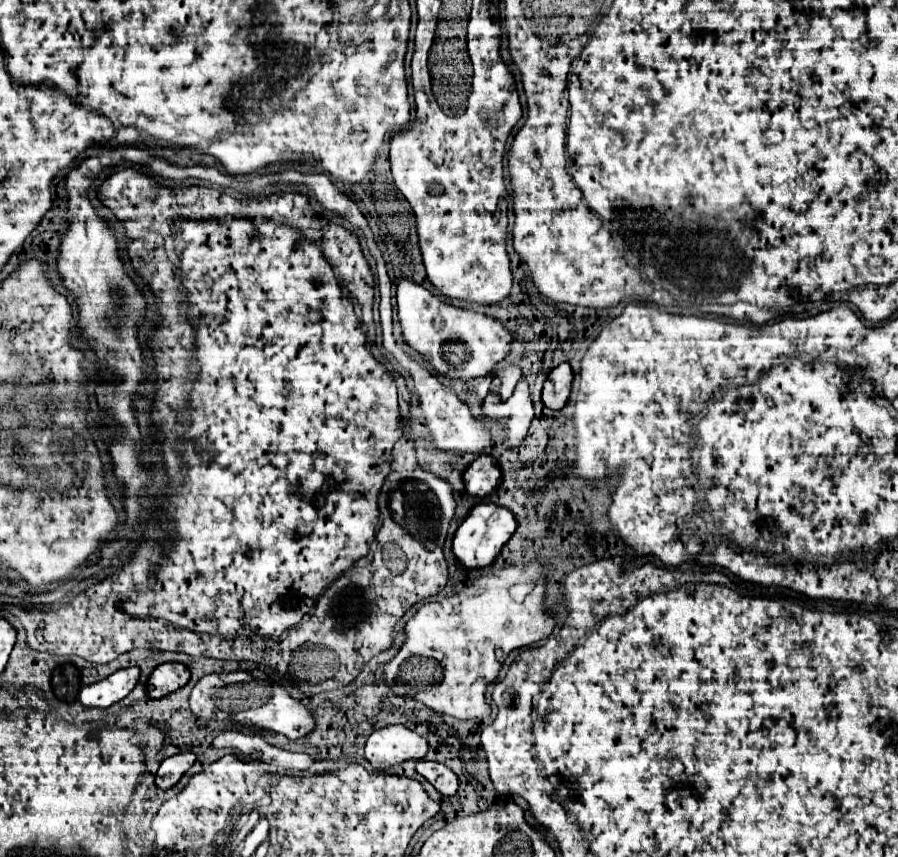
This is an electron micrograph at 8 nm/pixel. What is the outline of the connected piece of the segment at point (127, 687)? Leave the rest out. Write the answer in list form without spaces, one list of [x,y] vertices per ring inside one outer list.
[[[122,668],[118,672],[114,672],[112,676],[86,686],[80,692],[80,702],[84,706],[94,706],[94,708],[108,708],[112,704],[116,704],[118,700],[126,698],[134,686],[138,684],[140,678],[140,668]]]

